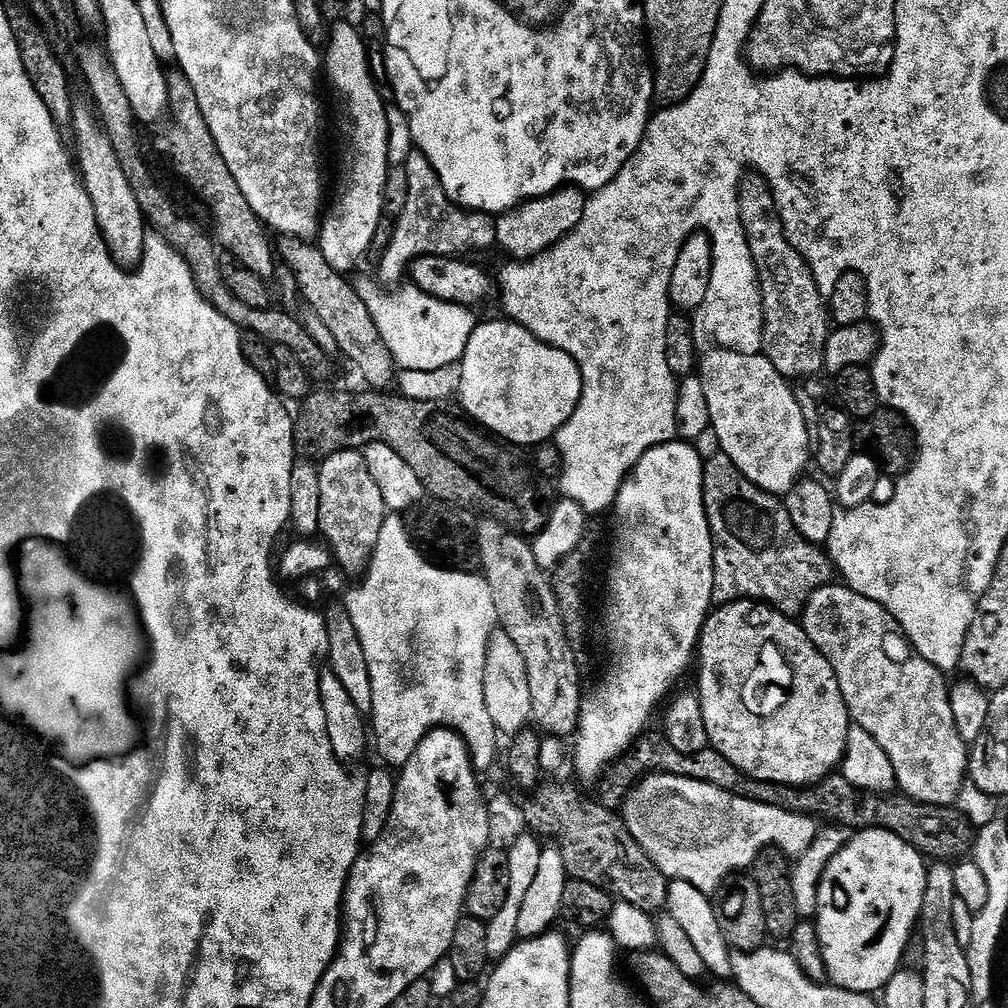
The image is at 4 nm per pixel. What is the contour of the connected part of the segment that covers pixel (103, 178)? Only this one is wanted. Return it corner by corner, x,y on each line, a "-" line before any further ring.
77,111
72,118
72,128
74,133
76,132
76,156
80,159
78,175
92,203
96,226
104,239
106,250
115,262
116,268
128,274
137,271
144,260
144,211
138,206
138,198
126,178
107,132
97,122
93,113
89,112

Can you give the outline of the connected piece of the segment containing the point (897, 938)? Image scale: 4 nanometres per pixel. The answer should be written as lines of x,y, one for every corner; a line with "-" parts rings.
887,829
857,831
833,857
816,889
814,931
824,968
835,987
851,994
876,994
896,979
903,965
900,963
904,960
904,951
908,943
914,940
920,923
927,877
925,857
911,848
901,836
895,836

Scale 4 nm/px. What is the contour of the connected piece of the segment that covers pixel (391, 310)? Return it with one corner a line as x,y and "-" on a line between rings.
381,292
374,296
370,303
371,321
376,325
380,340
384,343
384,350
403,371
420,371
443,373
443,368
459,365
464,357
468,339
474,327
474,319
467,307
453,304
445,300
438,300
431,294
420,296
387,296

